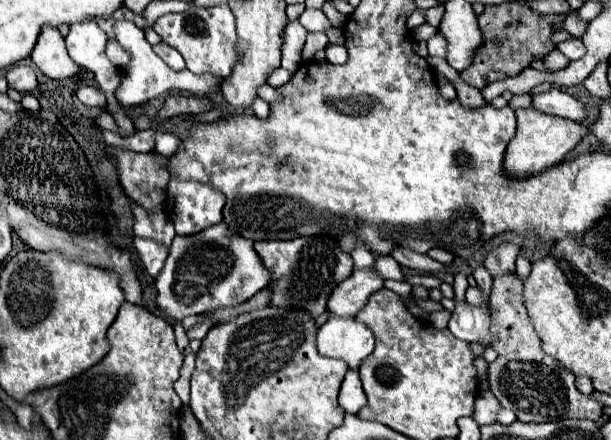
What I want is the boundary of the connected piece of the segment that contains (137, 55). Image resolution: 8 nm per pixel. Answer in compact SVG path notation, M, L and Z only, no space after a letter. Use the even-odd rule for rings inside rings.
M122 20L116 22L114 26L116 40L130 52L132 56L132 62L128 66L128 70L124 72L122 76L122 82L120 86L116 88L116 100L124 106L124 108L134 108L134 106L142 106L146 104L148 100L154 100L158 98L160 94L164 92L170 92L170 90L180 90L180 92L188 92L188 94L194 94L194 96L212 96L214 92L220 90L222 86L222 80L218 76L212 76L212 74L204 74L204 76L196 76L192 74L190 70L182 70L182 72L174 72L170 70L154 52L152 52L152 46L144 40L144 32L140 30L133 22Z

